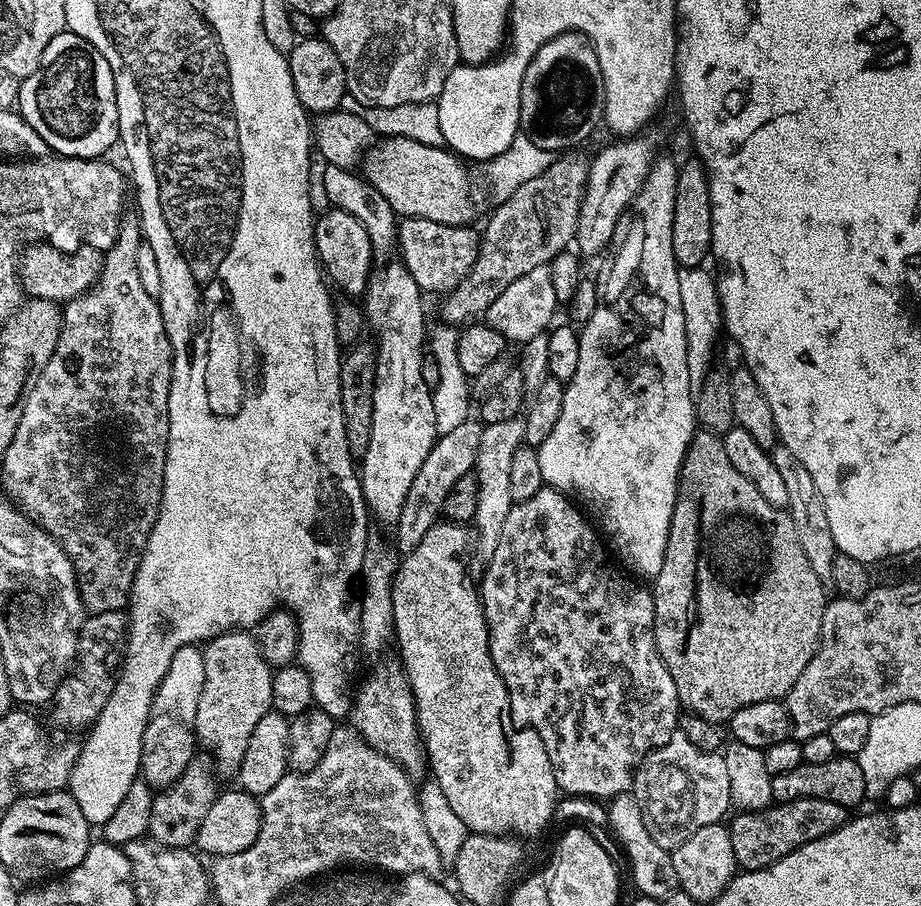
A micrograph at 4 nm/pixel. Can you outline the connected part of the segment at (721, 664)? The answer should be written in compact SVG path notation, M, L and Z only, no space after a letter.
M697 431L688 443L680 467L680 485L676 487L674 514L666 542L666 558L662 562L662 570L658 570L654 578L653 584L656 585L651 585L650 588L654 602L656 649L666 670L670 670L670 678L674 678L674 686L678 690L681 705L693 716L701 716L710 722L723 725L731 720L732 715L742 706L767 700L783 701L794 686L794 682L798 682L798 674L802 674L810 658L814 658L816 647L820 644L822 614L829 602L829 597L824 596L824 583L822 577L814 570L814 566L810 564L810 558L806 558L806 550L802 548L802 542L798 542L798 530L787 511L770 506L770 502L766 502L766 498L758 494L754 482L750 482L750 478L745 478L744 475L738 474L738 470L734 470L734 462L730 462L723 439L717 433Z

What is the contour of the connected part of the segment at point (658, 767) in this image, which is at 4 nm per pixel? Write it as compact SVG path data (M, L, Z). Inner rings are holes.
M679 734L651 752L636 770L632 795L641 808L646 830L660 847L674 850L694 830L721 823L732 808L730 777L720 752L703 752Z

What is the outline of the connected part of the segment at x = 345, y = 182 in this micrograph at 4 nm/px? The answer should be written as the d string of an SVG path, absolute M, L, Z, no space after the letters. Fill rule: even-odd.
M333 164L327 165L324 172L324 196L331 207L346 210L346 214L354 214L358 222L362 222L362 230L370 234L372 247L372 273L362 297L362 311L367 323L376 331L374 343L376 346L376 381L374 382L374 426L370 434L370 446L366 446L366 454L358 464L358 475L364 500L368 511L388 526L395 525L402 502L406 502L406 493L410 491L410 482L414 482L414 474L426 462L426 454L436 444L438 435L434 422L434 402L432 389L428 388L422 378L422 360L426 353L426 328L424 332L424 300L418 282L410 278L406 266L400 260L396 243L398 217L396 212L378 194L374 186L365 180L363 175L347 168L339 168Z

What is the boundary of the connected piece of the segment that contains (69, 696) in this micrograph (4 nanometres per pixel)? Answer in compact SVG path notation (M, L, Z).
M123 611L98 612L85 619L80 628L78 667L60 681L50 701L52 720L58 727L87 729L95 724L116 685L127 634L128 617Z

